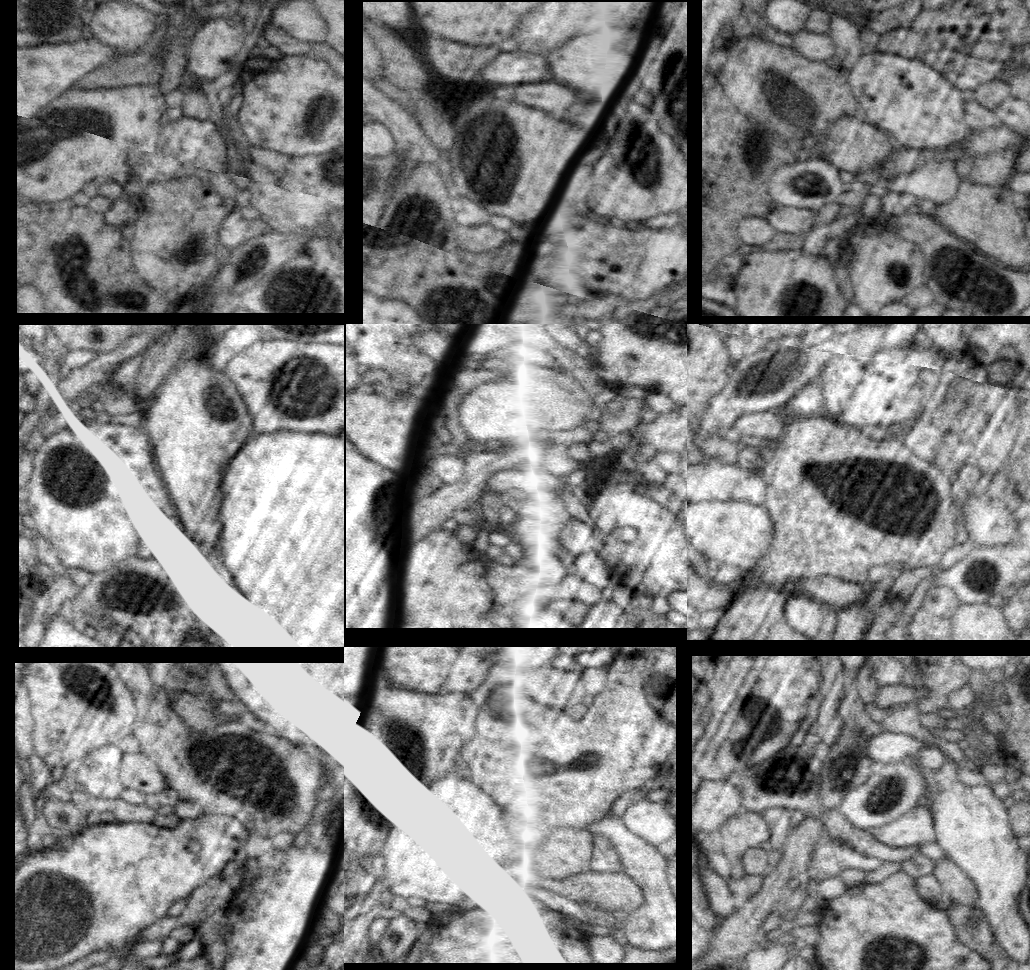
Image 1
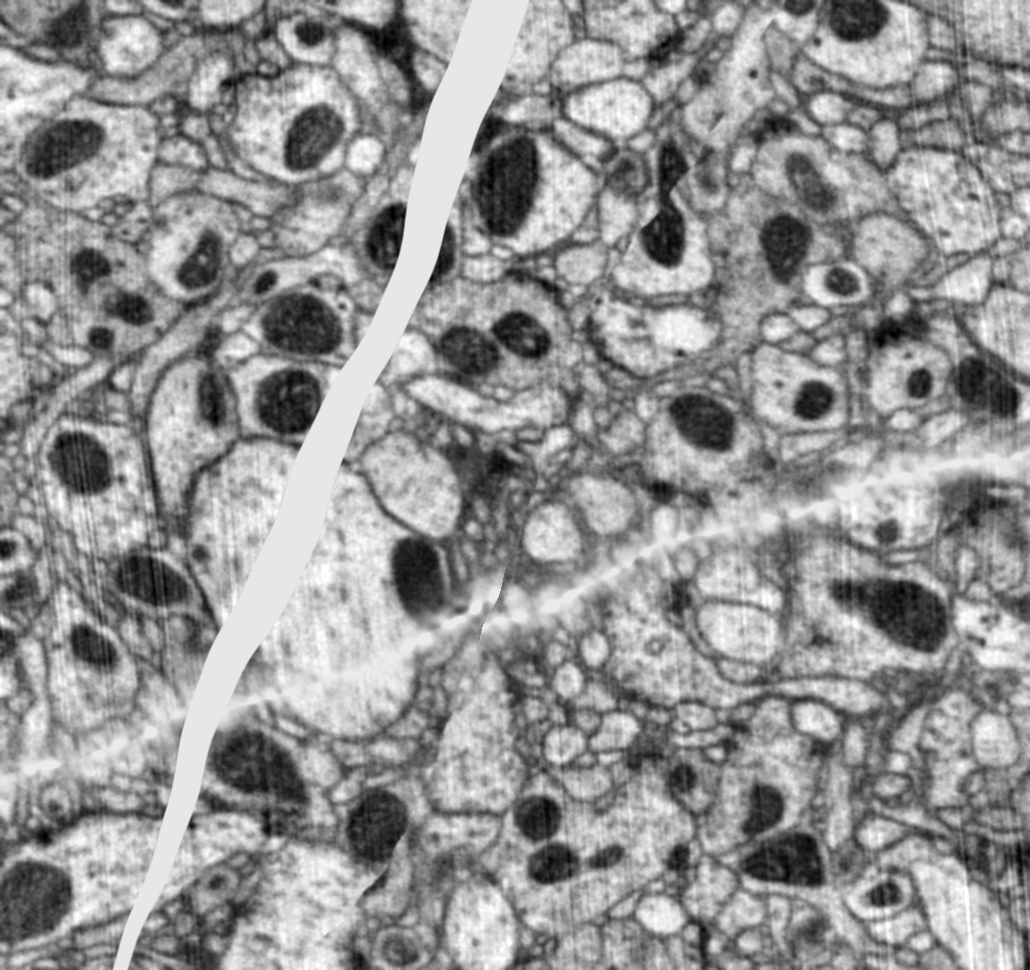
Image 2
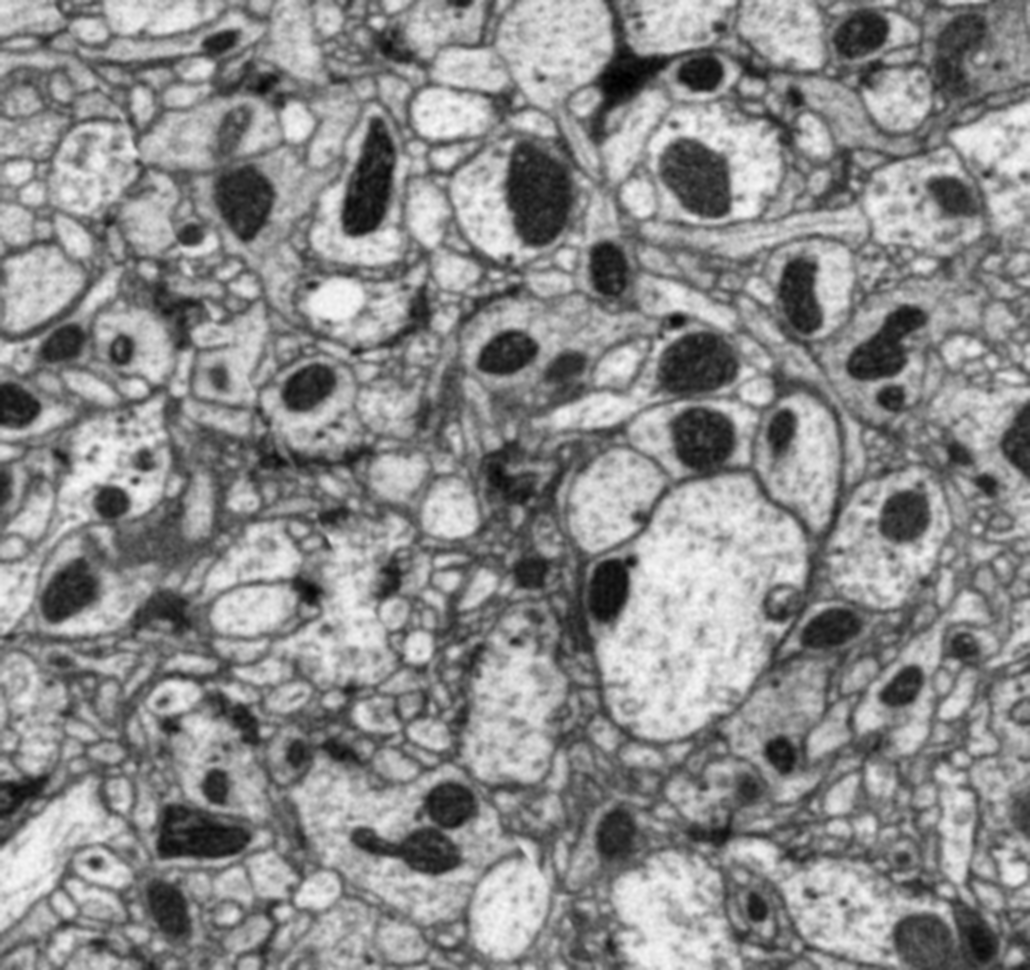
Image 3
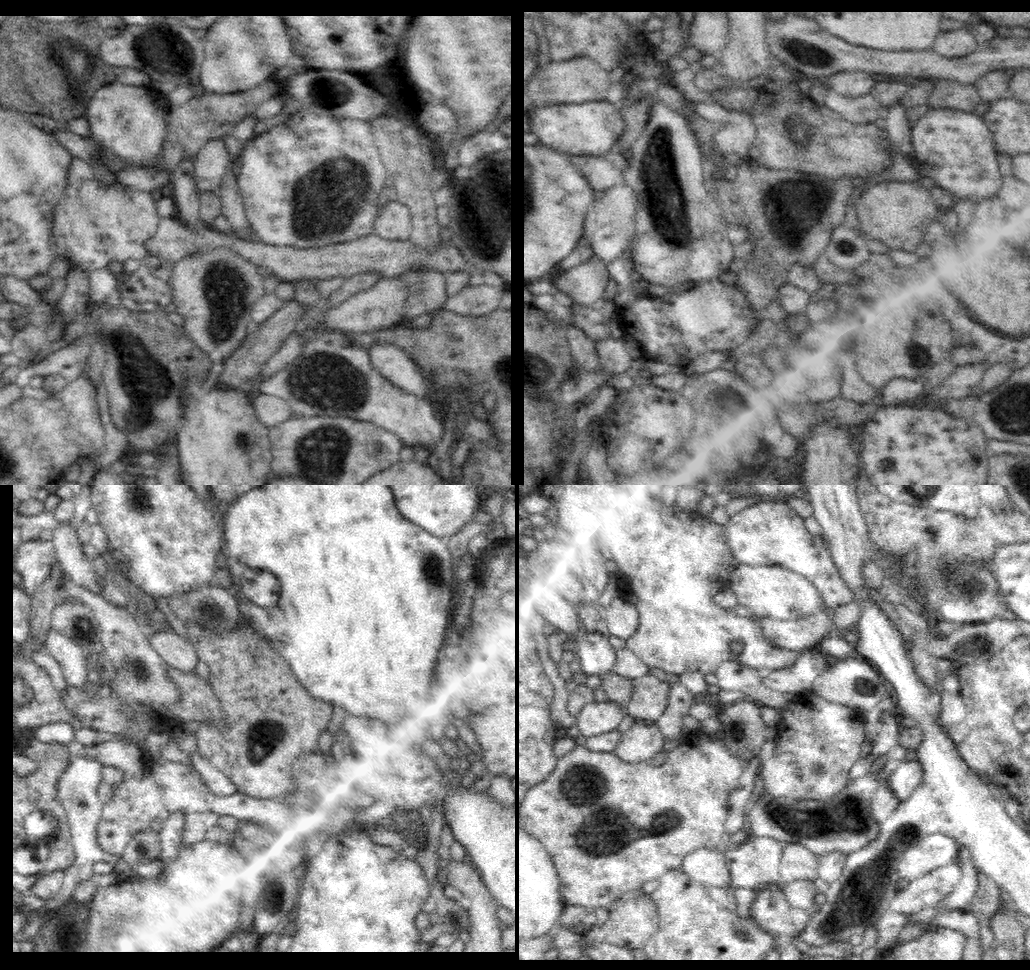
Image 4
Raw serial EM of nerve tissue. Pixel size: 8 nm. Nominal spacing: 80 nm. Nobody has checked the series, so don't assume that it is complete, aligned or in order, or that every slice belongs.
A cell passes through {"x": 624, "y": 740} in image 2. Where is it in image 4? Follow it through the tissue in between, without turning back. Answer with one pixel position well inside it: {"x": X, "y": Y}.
{"x": 650, "y": 698}

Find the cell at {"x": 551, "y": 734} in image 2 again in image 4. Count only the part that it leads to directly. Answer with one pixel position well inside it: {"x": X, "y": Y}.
{"x": 596, "y": 718}

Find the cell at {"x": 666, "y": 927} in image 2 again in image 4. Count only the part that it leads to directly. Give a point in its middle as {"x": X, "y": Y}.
{"x": 706, "y": 867}

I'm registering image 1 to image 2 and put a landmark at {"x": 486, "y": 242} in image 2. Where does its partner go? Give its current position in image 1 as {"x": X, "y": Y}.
{"x": 478, "y": 208}

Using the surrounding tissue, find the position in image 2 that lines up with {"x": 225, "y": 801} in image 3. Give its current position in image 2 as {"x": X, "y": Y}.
{"x": 754, "y": 822}

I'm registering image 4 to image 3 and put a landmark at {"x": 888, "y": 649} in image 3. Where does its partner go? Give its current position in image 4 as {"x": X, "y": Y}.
{"x": 154, "y": 635}

